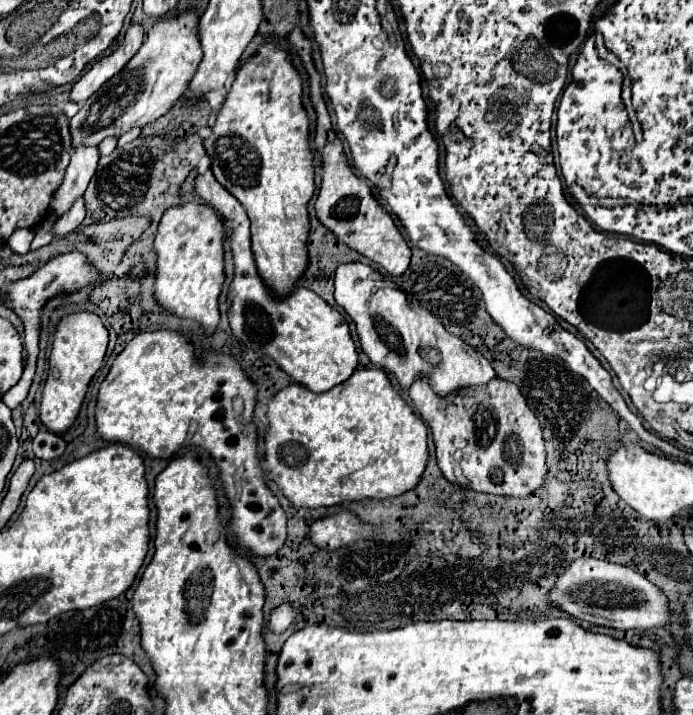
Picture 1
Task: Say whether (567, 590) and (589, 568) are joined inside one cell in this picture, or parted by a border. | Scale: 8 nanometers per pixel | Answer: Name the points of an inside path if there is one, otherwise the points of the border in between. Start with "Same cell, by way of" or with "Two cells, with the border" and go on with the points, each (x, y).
Same cell, by way of (580, 581)

